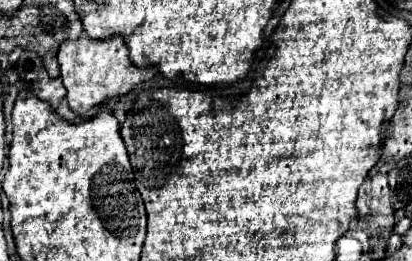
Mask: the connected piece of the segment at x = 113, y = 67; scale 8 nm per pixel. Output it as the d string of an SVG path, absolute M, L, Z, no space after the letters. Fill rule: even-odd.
M82 33L80 39L62 43L56 59L60 65L60 77L68 91L68 105L76 115L86 115L92 107L104 103L106 99L128 95L138 85L150 81L156 73L150 69L138 69L130 63L128 49L122 43L122 37L94 41L86 33Z

